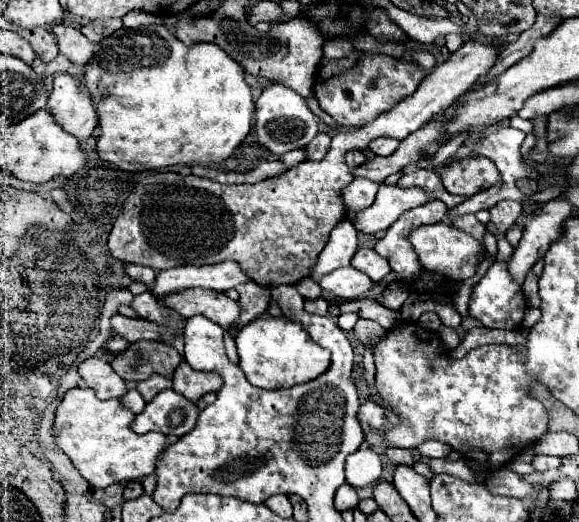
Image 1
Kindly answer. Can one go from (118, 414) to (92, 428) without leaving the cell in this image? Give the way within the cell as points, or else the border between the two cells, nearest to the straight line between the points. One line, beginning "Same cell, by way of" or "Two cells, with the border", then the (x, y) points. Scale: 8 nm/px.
Same cell, by way of (104, 432)

